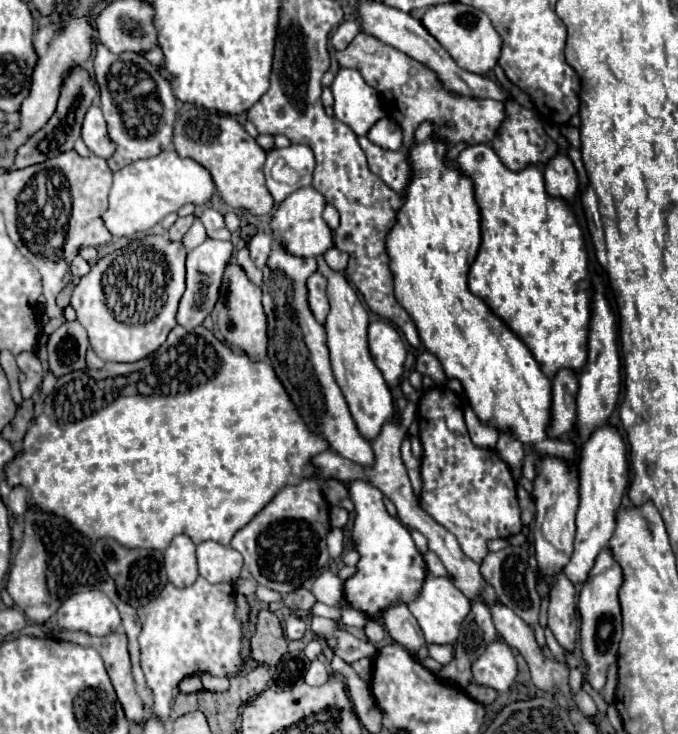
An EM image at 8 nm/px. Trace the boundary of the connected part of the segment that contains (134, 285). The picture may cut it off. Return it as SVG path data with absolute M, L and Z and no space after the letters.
M148 235L132 241L124 249L118 249L102 257L88 275L80 279L72 293L72 307L78 321L84 325L90 337L90 347L104 361L134 363L156 351L176 325L176 309L184 293L184 261L186 249L182 243L172 243L162 235Z

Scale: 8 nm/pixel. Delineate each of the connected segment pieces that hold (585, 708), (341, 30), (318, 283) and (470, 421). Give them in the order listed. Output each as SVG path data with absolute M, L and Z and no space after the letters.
M578 691L576 697L574 697L574 703L578 707L580 713L584 713L586 717L592 717L596 715L596 703L592 701L592 697L586 693L586 691Z
M344 21L332 35L332 45L336 51L342 51L344 47L350 45L350 41L356 37L356 33L360 31L360 27L354 23L354 21Z
M318 271L312 273L306 281L306 289L308 289L308 305L312 315L316 317L318 323L324 323L330 305L328 305L328 297L326 297L326 279L324 275L320 275Z
M466 407L466 411L464 411L464 419L466 419L470 439L472 439L472 443L476 443L476 447L484 447L484 449L496 447L496 441L498 441L500 435L494 427L482 425L470 407Z

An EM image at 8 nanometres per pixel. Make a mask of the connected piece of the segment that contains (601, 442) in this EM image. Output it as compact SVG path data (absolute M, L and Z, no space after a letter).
M610 423L598 427L582 445L582 451L580 451L580 463L578 463L580 505L576 515L576 539L574 539L572 559L564 567L564 575L572 583L586 581L598 553L608 545L608 539L612 537L616 527L616 509L622 503L622 495L628 488L629 481L627 446L624 445L622 435Z

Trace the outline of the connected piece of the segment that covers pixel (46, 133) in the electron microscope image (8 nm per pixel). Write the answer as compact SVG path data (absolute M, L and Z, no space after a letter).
M82 65L72 67L68 71L68 75L64 77L64 81L62 81L62 91L60 91L60 99L58 99L58 107L56 107L54 115L50 117L50 121L36 135L32 135L32 139L24 147L20 147L18 157L16 157L12 169L30 167L34 163L42 163L46 159L52 159L52 157L56 157L60 153L70 151L72 145L74 145L74 141L80 137L80 127L82 127L84 113L92 105L96 93L98 91L96 91L96 87L94 87L94 83L90 79L90 73Z

